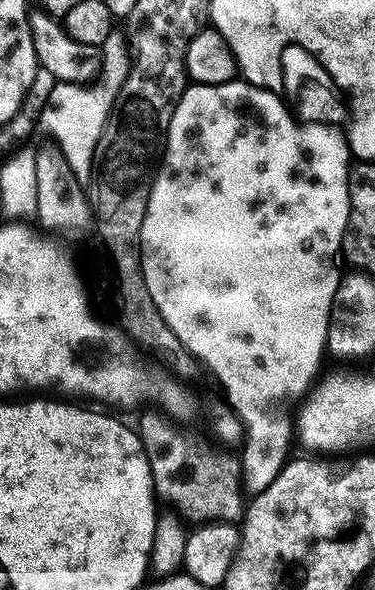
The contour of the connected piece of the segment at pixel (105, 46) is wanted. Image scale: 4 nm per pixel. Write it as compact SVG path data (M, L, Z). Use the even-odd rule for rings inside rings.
M113 32L103 41L101 47L101 70L104 75L106 73L115 74L115 82L99 82L100 80L92 81L90 84L55 82L46 91L45 98L53 98L53 100L45 101L57 106L55 116L59 116L61 134L65 138L69 134L69 142L71 142L71 158L69 160L75 162L73 172L81 183L87 184L91 181L91 165L97 148L97 140L101 140L101 132L105 128L107 117L111 115L115 98L119 95L119 87L125 84L125 80L129 76L130 67L131 55L124 35Z

